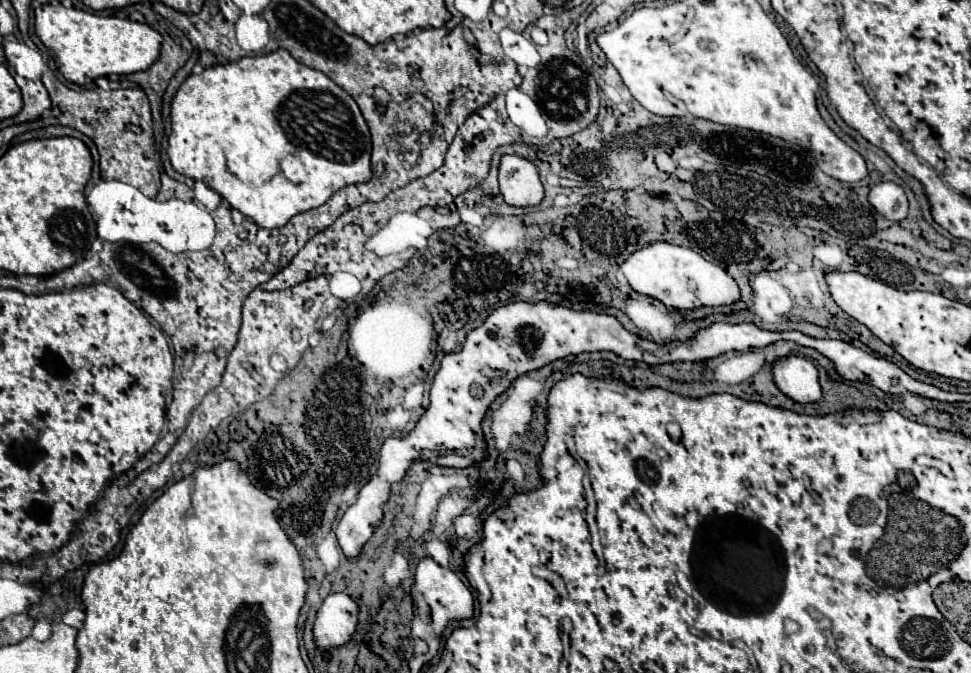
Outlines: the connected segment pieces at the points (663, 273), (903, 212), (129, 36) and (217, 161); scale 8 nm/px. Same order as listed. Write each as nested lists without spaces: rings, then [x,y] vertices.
[[[652,243],[634,251],[620,267],[634,291],[660,299],[664,305],[674,309],[696,309],[702,305],[728,305],[740,299],[736,281],[718,265],[706,261],[690,247]]]
[[[876,183],[868,195],[872,207],[890,221],[902,221],[908,215],[908,199],[896,183]]]
[[[61,3],[36,7],[36,35],[56,53],[58,69],[64,79],[86,85],[106,75],[130,75],[150,67],[160,55],[162,35],[146,23],[136,23],[120,17],[92,15],[80,9],[66,9]]]
[[[278,49],[278,51],[272,51],[268,55],[242,57],[240,61],[234,61],[234,63],[228,63],[228,65],[216,63],[212,67],[206,67],[198,75],[196,73],[190,75],[180,85],[180,89],[176,91],[176,95],[172,99],[170,117],[172,132],[170,139],[168,139],[168,143],[170,143],[168,157],[170,157],[172,167],[182,175],[192,177],[194,181],[206,183],[210,189],[214,189],[218,195],[222,195],[230,203],[230,207],[238,209],[246,219],[254,221],[256,225],[260,225],[264,229],[284,227],[294,215],[324,205],[338,189],[352,185],[352,183],[366,183],[372,177],[370,131],[368,131],[368,125],[366,125],[356,101],[342,87],[338,87],[330,77],[326,77],[324,73],[298,63],[286,49]]]

